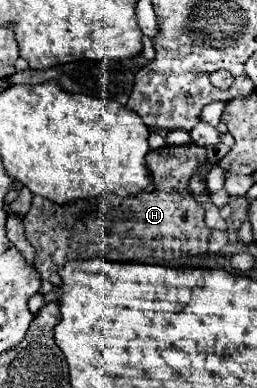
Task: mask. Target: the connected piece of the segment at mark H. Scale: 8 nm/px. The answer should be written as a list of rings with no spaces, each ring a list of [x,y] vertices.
[[[183,144],[183,146],[163,146],[159,150],[151,150],[147,154],[147,164],[153,176],[155,190],[143,192],[133,198],[119,198],[115,194],[107,194],[103,198],[87,198],[77,200],[67,206],[57,206],[41,196],[33,196],[31,210],[23,218],[25,238],[35,250],[35,268],[41,272],[43,280],[49,280],[55,288],[61,286],[59,270],[63,264],[71,260],[93,260],[101,258],[107,262],[141,262],[147,258],[171,262],[177,254],[205,254],[207,244],[211,238],[211,230],[205,226],[205,210],[203,206],[191,196],[189,180],[191,176],[199,174],[203,180],[207,178],[207,170],[201,166],[207,162],[207,154],[203,146],[197,144]]]

